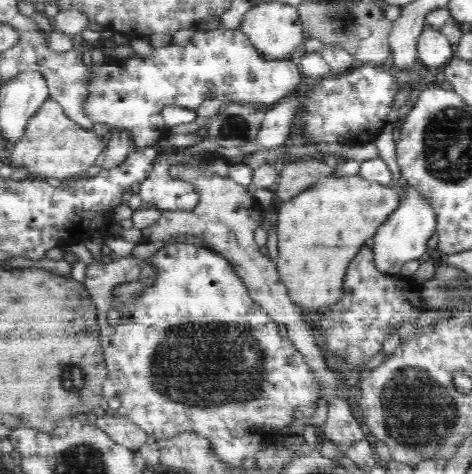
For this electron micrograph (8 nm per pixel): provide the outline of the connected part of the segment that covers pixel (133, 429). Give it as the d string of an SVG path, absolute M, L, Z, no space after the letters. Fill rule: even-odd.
M108 413L98 418L98 424L116 443L138 450L148 440L148 434L128 417L115 417Z

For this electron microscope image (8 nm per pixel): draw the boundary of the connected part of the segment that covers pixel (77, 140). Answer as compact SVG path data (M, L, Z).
M46 99L25 127L24 134L16 146L6 153L5 160L14 167L27 168L30 177L54 177L64 180L86 174L90 166L98 163L106 148L107 138L100 137L94 129L82 128L69 119L60 103L54 99Z

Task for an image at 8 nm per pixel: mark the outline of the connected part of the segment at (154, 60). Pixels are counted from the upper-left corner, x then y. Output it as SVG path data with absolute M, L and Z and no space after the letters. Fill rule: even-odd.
M197 29L192 39L185 46L162 46L146 58L131 57L123 61L93 65L88 70L85 84L88 88L88 98L84 102L84 113L92 123L100 122L114 129L126 129L131 132L134 150L144 150L148 146L155 146L162 138L170 134L161 115L165 106L181 106L184 108L198 108L206 97L218 97L225 103L260 102L260 104L274 104L290 94L298 84L305 84L299 64L292 58L268 59L250 43L241 30L202 31ZM93 72L92 82L88 82L89 73Z

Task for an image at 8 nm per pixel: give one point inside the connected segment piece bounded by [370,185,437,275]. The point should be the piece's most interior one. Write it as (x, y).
(403, 236)

